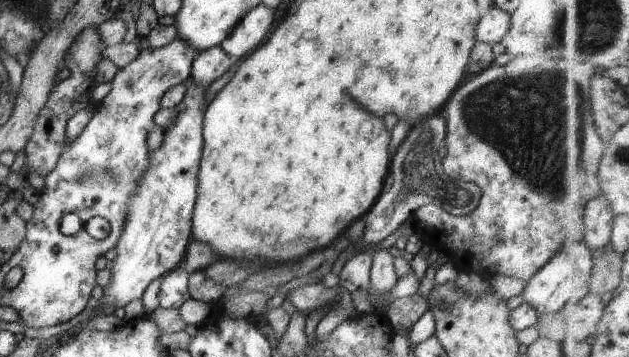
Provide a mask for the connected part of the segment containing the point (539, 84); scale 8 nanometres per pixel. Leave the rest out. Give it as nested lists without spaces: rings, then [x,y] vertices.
[[[516,56],[507,61],[503,67],[494,63],[487,68],[479,71],[477,74],[469,76],[458,87],[452,91],[451,96],[445,103],[443,115],[446,122],[446,135],[444,138],[447,153],[441,161],[441,168],[444,175],[449,177],[455,184],[467,185],[474,184],[480,192],[478,205],[463,216],[453,216],[446,213],[441,207],[433,204],[426,204],[411,214],[413,221],[413,232],[421,239],[421,242],[439,253],[443,253],[448,261],[457,271],[475,272],[484,278],[492,276],[505,276],[519,279],[521,282],[527,282],[533,275],[545,266],[563,247],[564,244],[581,244],[584,241],[586,228],[584,227],[584,216],[587,207],[593,199],[602,195],[600,187],[600,166],[606,153],[607,144],[605,144],[598,135],[596,122],[593,116],[592,90],[593,75],[596,70],[587,63],[578,60],[551,59],[542,60],[531,56]]]

